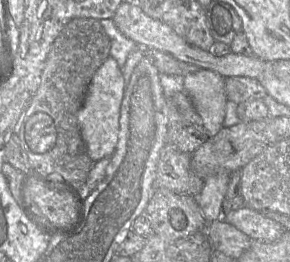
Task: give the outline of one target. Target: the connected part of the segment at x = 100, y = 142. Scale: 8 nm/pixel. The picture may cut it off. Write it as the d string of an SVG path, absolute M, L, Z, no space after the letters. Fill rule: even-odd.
M109 56L95 72L77 113L77 122L87 153L93 162L111 157L119 134L120 107L124 95L125 79L117 61Z

